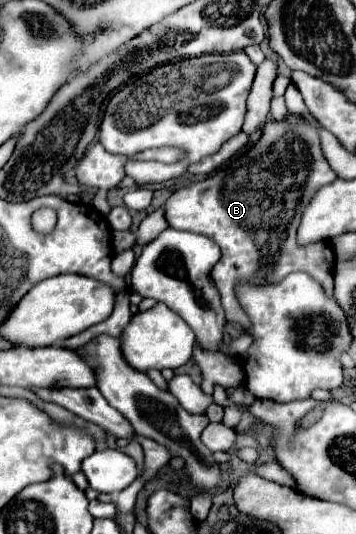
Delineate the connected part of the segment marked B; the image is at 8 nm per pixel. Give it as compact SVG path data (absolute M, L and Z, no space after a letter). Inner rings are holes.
M292 114L284 122L266 124L262 128L262 138L258 144L248 148L244 154L236 156L236 160L230 160L224 168L216 170L206 180L200 180L186 188L176 190L164 204L166 222L170 228L202 234L206 238L212 238L220 246L222 258L212 268L212 280L220 292L228 322L238 322L244 328L250 326L248 316L240 310L240 304L234 294L234 282L238 278L248 280L250 284L274 284L274 282L280 282L286 274L300 270L300 272L308 272L314 280L318 280L324 286L326 294L332 294L332 268L334 268L332 246L328 242L316 242L308 246L296 244L296 228L300 224L304 206L320 186L330 184L336 178L326 158L322 156L318 128L320 124L316 120L314 124L308 124L302 118ZM276 142L286 142L284 144L286 148L276 150Z

